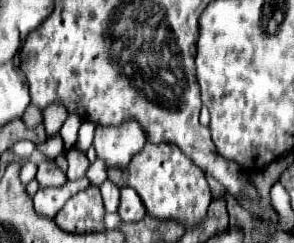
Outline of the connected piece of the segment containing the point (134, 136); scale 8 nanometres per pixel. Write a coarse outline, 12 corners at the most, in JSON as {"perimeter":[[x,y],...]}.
{"perimeter":[[138,121],[96,127],[96,155],[126,165],[145,142]]}

